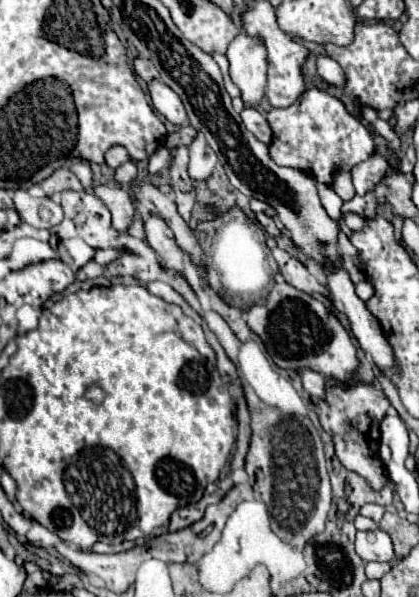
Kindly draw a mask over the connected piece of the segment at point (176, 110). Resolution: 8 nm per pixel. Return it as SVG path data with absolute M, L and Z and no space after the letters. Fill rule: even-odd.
M150 80L148 82L148 92L150 92L154 108L166 120L170 120L176 126L188 126L188 116L186 116L186 110L182 106L182 100L170 86L162 84L160 80Z

